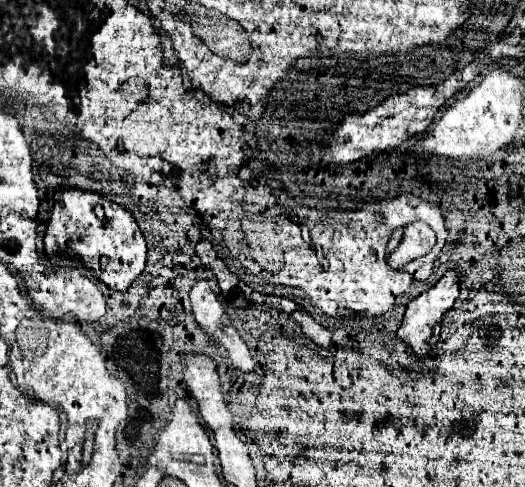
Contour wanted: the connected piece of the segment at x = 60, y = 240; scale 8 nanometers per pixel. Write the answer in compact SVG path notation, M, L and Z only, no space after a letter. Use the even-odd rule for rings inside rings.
M66 186L64 194L60 194L60 198L54 206L56 210L52 210L50 222L46 226L44 246L46 256L52 258L58 252L64 252L68 258L81 260L110 290L126 292L144 270L146 242L144 242L144 236L142 236L138 224L134 222L132 214L109 202L109 200L102 200L96 194L90 196L90 192L82 192L78 188ZM102 216L109 217L109 219L102 220Z

